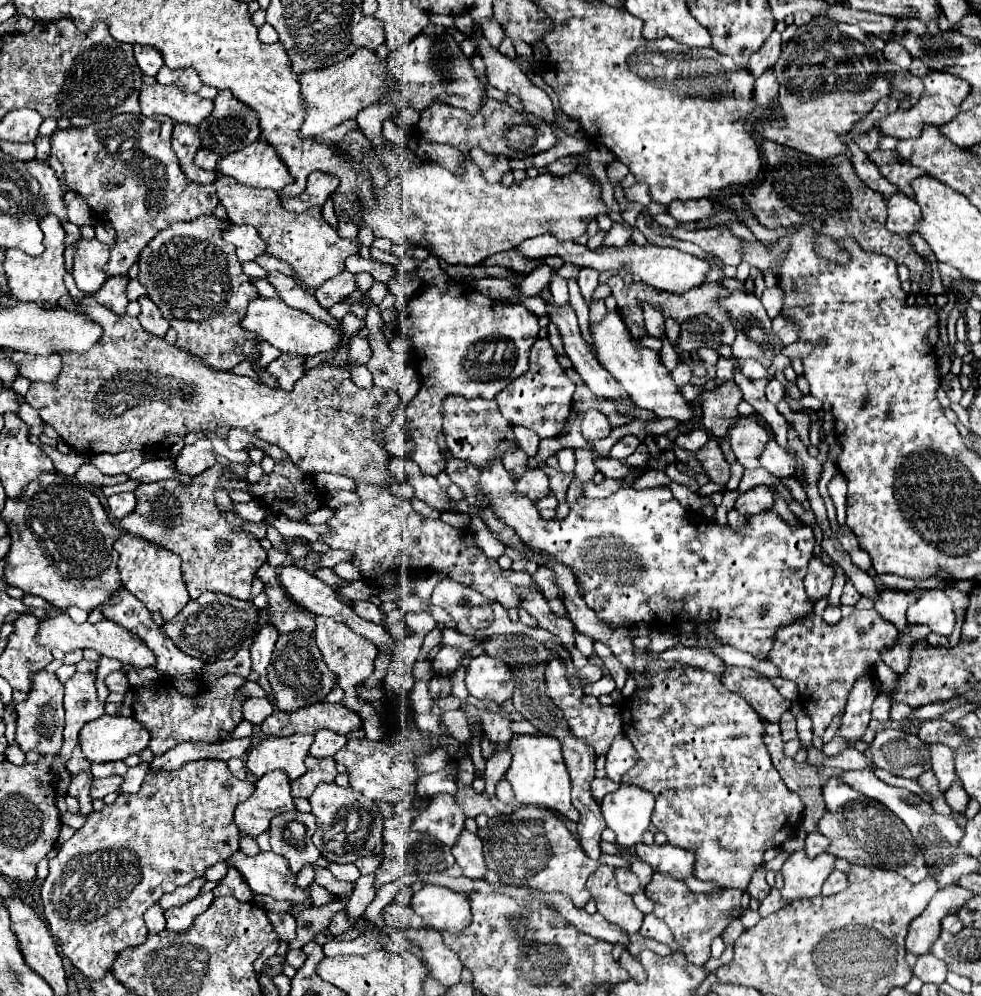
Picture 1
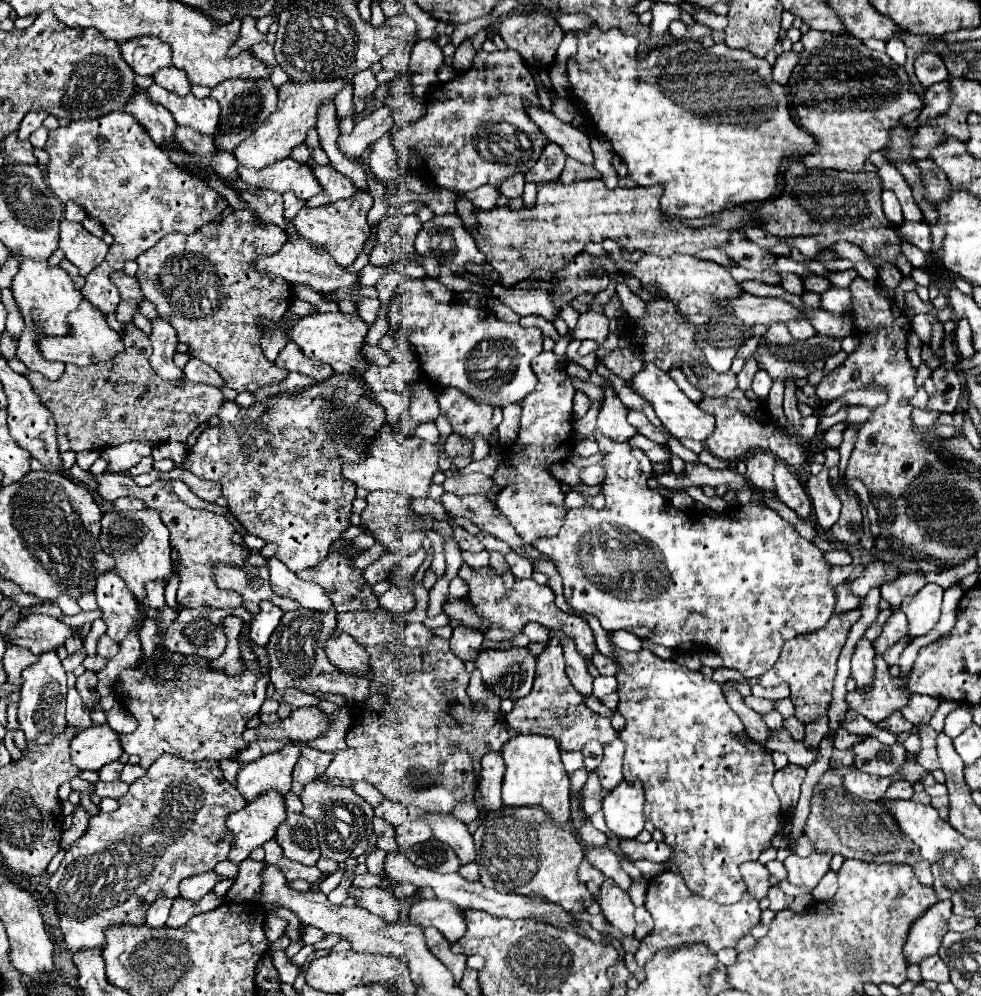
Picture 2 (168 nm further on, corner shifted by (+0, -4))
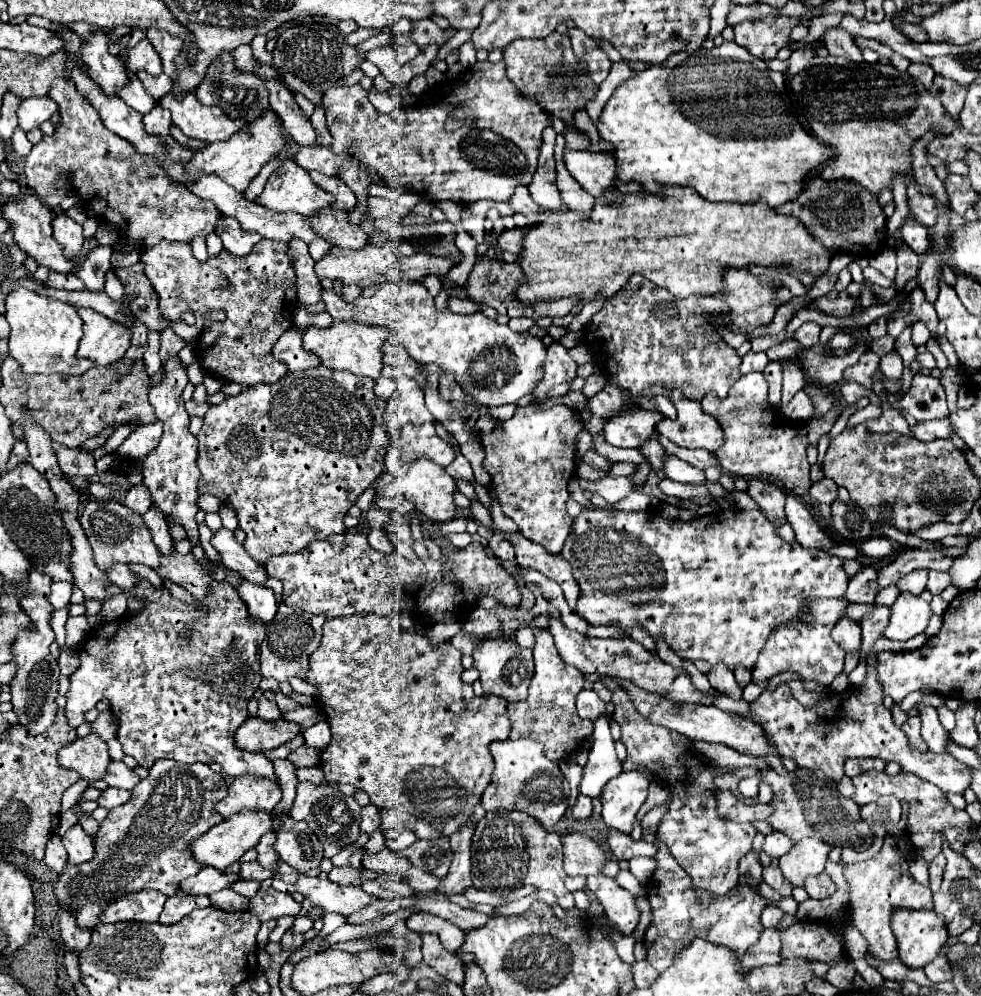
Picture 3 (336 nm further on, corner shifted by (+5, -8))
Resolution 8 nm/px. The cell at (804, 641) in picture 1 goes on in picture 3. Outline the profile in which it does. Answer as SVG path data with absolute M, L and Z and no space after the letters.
M812 599L808 601L808 607L814 613L816 621L812 625L794 621L794 623L778 627L770 635L768 643L764 645L764 651L758 657L758 663L752 671L752 683L760 685L760 683L766 683L776 673L790 671L790 673L798 673L804 683L814 681L822 687L828 687L834 681L834 677L843 671L843 650L832 641L830 631L838 623L838 619L846 613L848 602L844 599Z

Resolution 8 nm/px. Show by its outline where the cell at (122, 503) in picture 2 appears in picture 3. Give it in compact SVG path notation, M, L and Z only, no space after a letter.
M136 485L128 491L126 499L124 499L124 505L132 511L136 511L138 515L144 515L150 507L152 507L152 499L150 499L150 491L146 485Z

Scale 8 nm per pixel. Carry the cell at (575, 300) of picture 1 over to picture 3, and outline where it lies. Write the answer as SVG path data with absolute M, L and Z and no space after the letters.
M634 409L610 419L604 425L604 437L614 447L640 447L646 439L652 437L660 419L662 413L658 411Z

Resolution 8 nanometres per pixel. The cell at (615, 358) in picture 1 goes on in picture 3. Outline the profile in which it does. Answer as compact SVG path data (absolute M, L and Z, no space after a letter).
M672 391L670 401L678 415L676 419L664 417L656 425L656 431L680 447L706 449L714 453L722 445L722 429L716 419L704 413L698 401L684 399L678 391Z

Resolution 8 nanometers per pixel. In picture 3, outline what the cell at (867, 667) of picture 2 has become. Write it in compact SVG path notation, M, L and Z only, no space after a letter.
M844 615L832 629L832 639L836 639L844 651L860 651L860 625Z

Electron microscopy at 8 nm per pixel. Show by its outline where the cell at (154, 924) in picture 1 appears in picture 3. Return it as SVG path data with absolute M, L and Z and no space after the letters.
M140 891L134 895L124 895L120 901L108 905L102 915L102 923L118 923L118 921L158 921L166 897L158 891Z

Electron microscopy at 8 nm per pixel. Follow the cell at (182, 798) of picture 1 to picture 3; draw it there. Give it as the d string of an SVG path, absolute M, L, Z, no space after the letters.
M156 761L148 777L132 789L130 801L108 811L108 817L100 823L94 835L94 859L80 865L66 863L54 885L58 903L76 911L78 927L94 929L104 907L120 899L120 895L154 889L172 897L186 877L196 875L204 867L194 859L190 845L222 823L224 817L214 811L214 805L224 797L226 779L208 765Z

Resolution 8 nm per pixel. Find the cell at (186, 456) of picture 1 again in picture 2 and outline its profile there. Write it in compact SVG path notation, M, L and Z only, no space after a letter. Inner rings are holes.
M333 373L325 381L317 381L289 397L267 397L245 409L241 407L237 417L241 421L241 431L231 423L207 427L197 437L197 443L189 447L183 467L197 477L223 485L223 497L229 503L229 511L251 535L277 545L275 557L281 563L287 567L301 567L301 571L315 567L325 559L331 543L351 525L349 517L355 499L355 485L353 481L343 479L341 467L365 459L371 439L387 427L385 409L371 399L371 391L361 375ZM251 423L255 423L257 429L253 429ZM243 433L253 439L251 445L241 441ZM243 449L247 449L247 453L243 453Z

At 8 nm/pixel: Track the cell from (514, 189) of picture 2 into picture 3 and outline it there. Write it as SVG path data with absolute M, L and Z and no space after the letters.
M522 185L516 187L516 193L514 193L512 199L508 201L508 205L512 207L512 211L516 211L516 213L524 213L524 215L532 215L532 213L538 213L538 211L540 211L540 207L532 201L528 189L522 187Z

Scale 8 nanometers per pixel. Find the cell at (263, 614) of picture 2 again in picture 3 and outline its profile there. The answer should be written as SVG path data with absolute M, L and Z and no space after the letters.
M242 581L238 585L238 595L240 595L240 599L244 599L244 603L248 607L250 621L268 625L278 611L278 603L274 599L274 593L268 587L260 587L260 585Z

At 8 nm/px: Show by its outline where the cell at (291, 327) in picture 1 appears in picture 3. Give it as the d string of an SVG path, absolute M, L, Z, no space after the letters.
M332 321L332 325L326 329L308 327L302 339L304 339L304 349L312 351L324 367L334 369L334 371L350 371L358 377L378 379L382 371L382 357L384 357L380 347L386 341L392 343L392 333L376 325L362 325L362 323L352 323L352 321Z

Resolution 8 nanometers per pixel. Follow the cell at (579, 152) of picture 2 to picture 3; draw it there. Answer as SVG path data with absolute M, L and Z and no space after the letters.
M564 149L564 163L584 191L596 199L606 199L606 193L618 193L614 187L616 161L612 155Z

